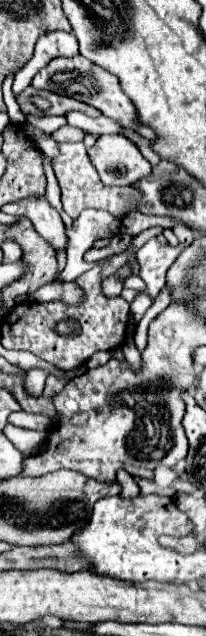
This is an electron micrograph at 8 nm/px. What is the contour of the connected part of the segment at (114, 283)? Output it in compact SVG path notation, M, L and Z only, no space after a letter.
M125 264L125 266L119 268L113 276L105 278L103 284L101 284L101 288L103 288L103 296L107 296L107 298L115 298L115 296L119 296L121 290L123 290L123 280L125 280L129 274L131 274L131 270L129 270L129 266Z

